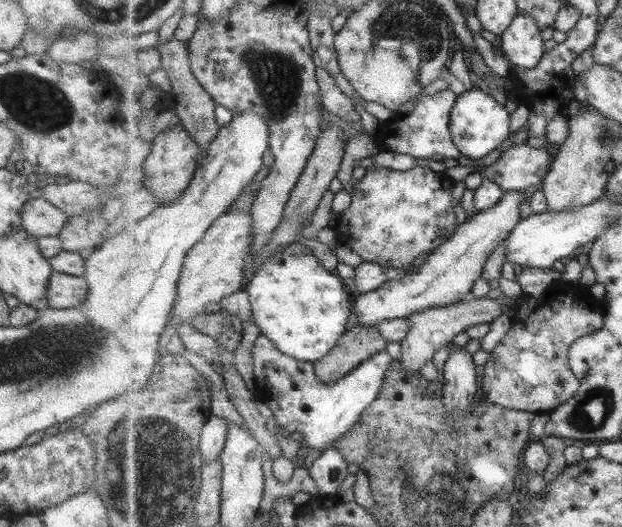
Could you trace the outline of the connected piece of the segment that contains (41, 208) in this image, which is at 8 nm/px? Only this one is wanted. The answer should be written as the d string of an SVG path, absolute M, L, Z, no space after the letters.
M32 196L20 210L21 229L34 237L54 236L63 228L67 215L42 196Z

